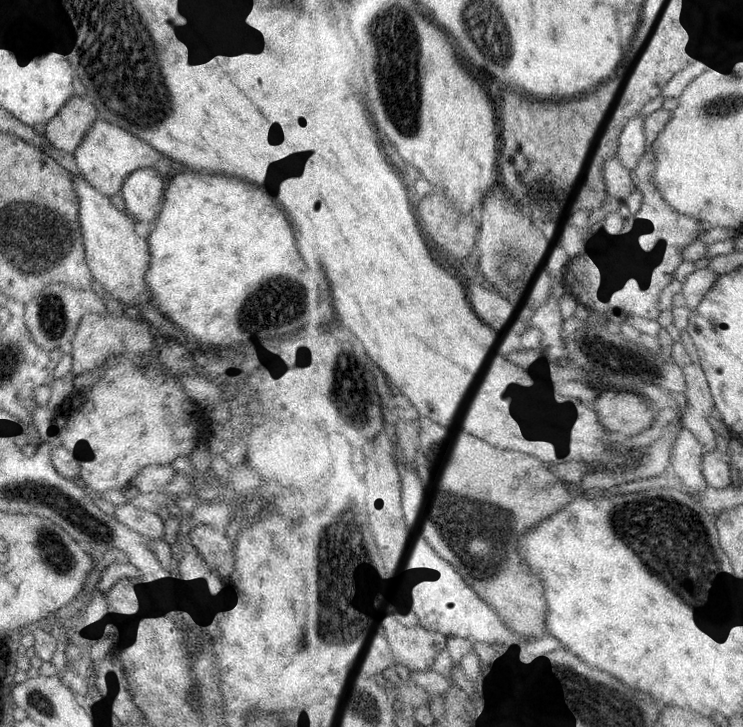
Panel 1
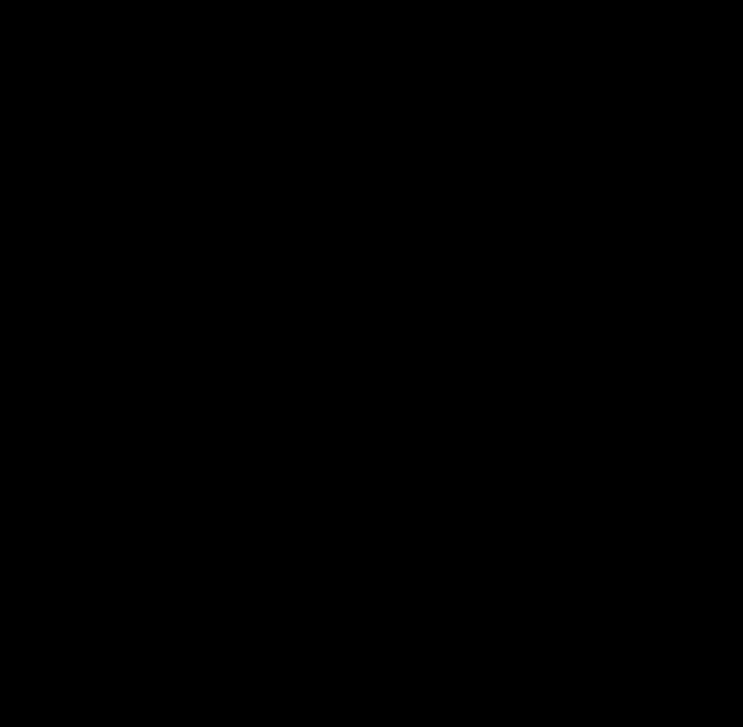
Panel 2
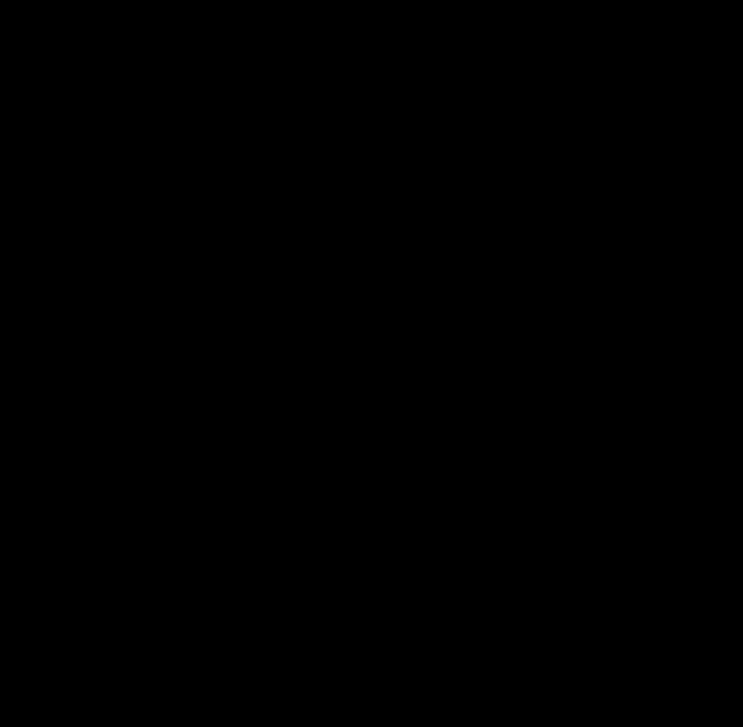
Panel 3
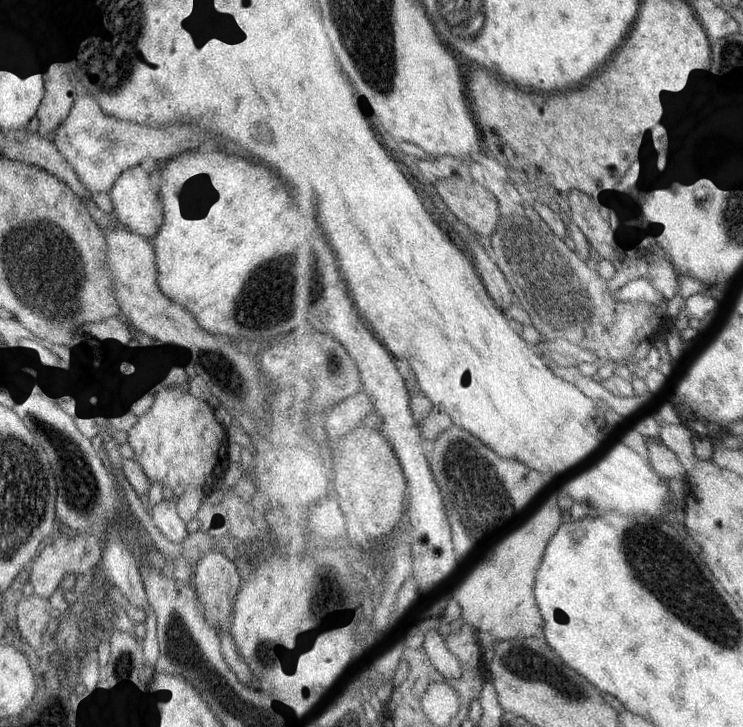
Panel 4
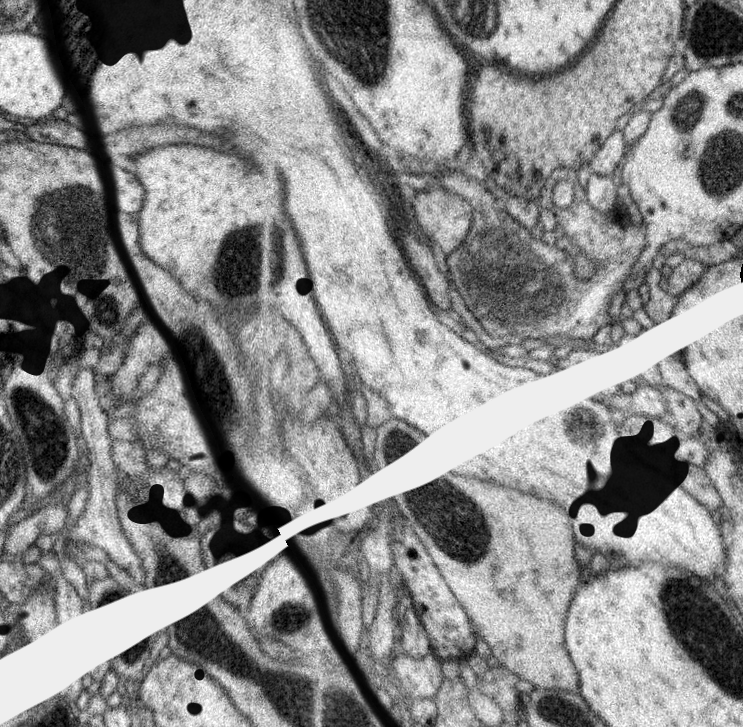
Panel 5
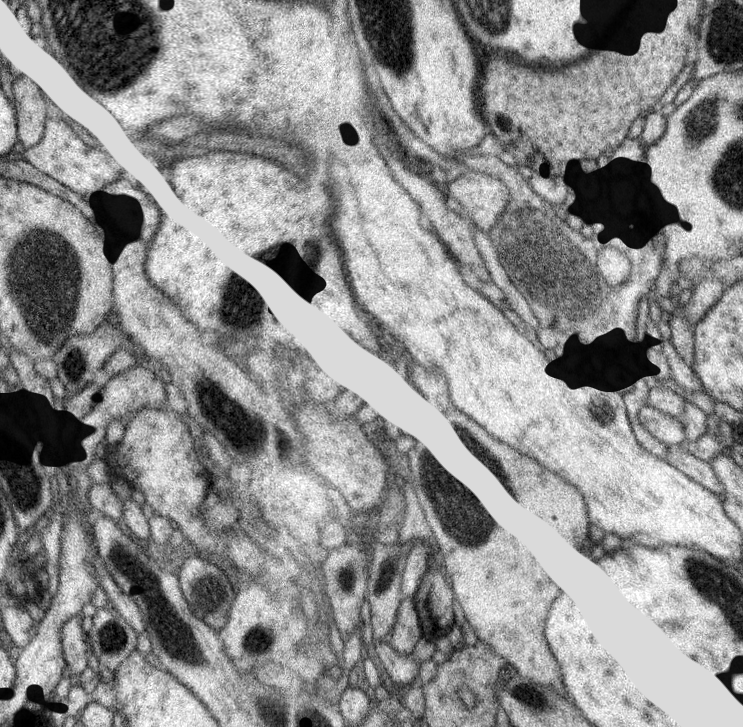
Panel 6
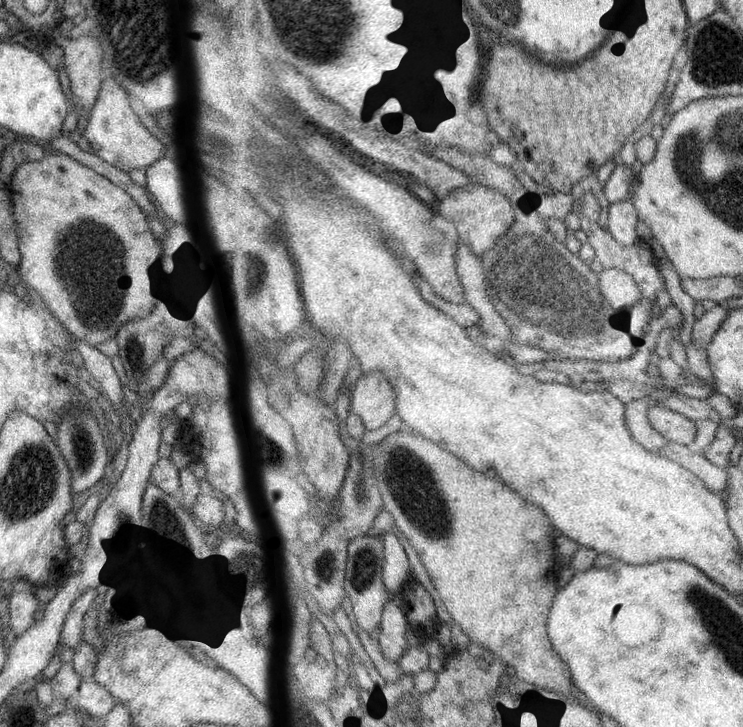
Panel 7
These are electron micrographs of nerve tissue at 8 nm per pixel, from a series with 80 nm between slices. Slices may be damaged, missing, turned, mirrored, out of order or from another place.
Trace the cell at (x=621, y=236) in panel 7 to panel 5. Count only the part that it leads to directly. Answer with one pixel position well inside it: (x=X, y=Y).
(x=604, y=191)

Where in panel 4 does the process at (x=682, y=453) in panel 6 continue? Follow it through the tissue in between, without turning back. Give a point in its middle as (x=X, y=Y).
(x=666, y=462)

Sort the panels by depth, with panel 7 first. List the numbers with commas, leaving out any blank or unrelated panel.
7, 6, 5, 4, 1

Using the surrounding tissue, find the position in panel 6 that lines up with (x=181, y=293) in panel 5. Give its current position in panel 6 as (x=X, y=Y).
(x=177, y=327)

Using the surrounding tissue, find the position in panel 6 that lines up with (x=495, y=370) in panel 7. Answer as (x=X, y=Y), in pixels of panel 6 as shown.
(x=530, y=359)

